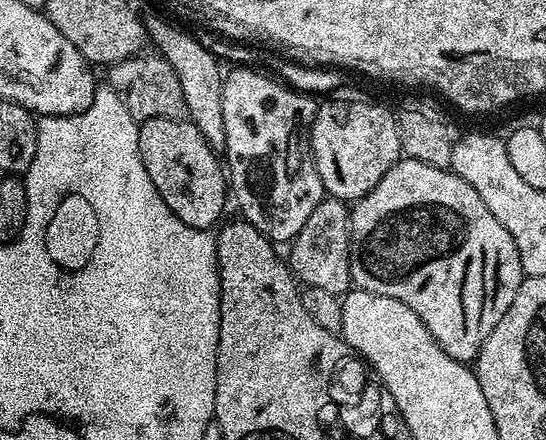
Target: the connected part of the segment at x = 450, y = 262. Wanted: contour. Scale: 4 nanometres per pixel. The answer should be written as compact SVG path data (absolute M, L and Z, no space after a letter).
M402 157L397 160L394 167L387 169L383 181L379 181L379 185L375 185L375 189L371 189L371 193L367 193L352 204L349 217L349 277L360 290L395 297L406 303L419 317L419 321L423 321L423 325L427 325L431 337L435 337L435 341L452 359L458 359L459 362L468 364L470 361L476 360L491 329L495 329L495 325L499 325L499 321L503 321L503 313L507 313L507 309L511 309L511 301L515 301L515 293L519 293L523 272L519 249L515 245L511 233L507 233L507 229L503 229L503 225L499 225L499 221L495 221L491 209L487 209L487 205L483 205L483 197L479 197L479 193L475 193L475 189L471 189L471 185L467 185L467 181L463 181L463 177L459 177L451 169L436 167L418 159Z

